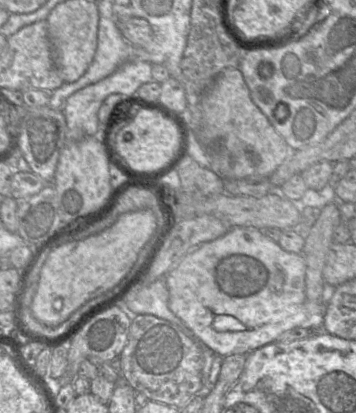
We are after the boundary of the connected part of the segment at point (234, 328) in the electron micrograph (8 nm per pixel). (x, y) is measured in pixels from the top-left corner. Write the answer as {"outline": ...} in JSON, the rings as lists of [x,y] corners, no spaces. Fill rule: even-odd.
{"outline":[[[234,227],[224,236],[191,250],[166,274],[168,306],[192,331],[195,339],[216,355],[249,354],[275,342],[283,332],[301,327],[306,319],[305,275],[306,263],[302,254],[286,252],[256,228]]]}

